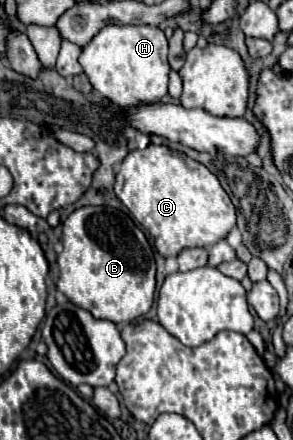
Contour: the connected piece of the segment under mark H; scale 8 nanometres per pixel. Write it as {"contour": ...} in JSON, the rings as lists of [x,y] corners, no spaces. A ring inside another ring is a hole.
{"contour":[[[107,25],[83,47],[79,63],[93,89],[117,107],[129,109],[159,103],[167,95],[171,67],[167,61],[167,37],[159,27]]]}

